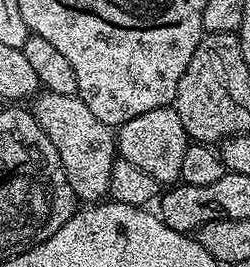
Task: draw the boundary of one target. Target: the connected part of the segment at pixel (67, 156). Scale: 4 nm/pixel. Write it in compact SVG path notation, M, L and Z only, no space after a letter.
M49 91L39 92L33 98L32 112L60 155L60 163L66 169L75 198L82 203L105 198L110 192L112 167L116 160L116 137L111 126L100 123L77 95L65 97Z

